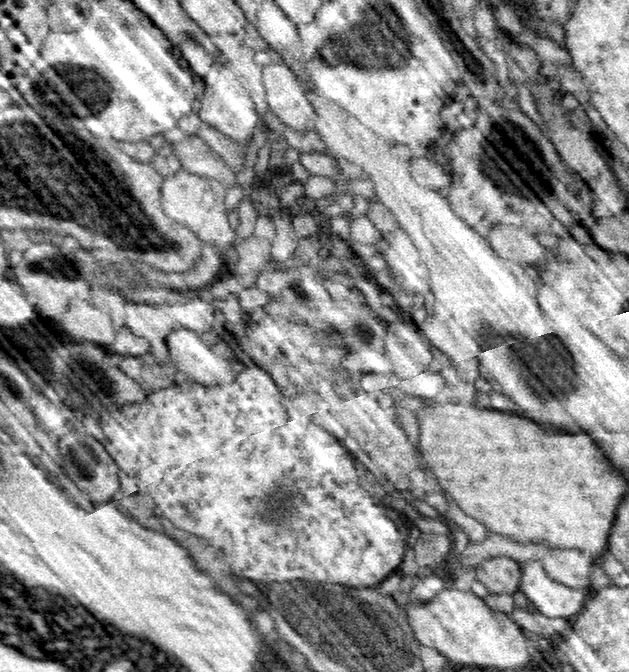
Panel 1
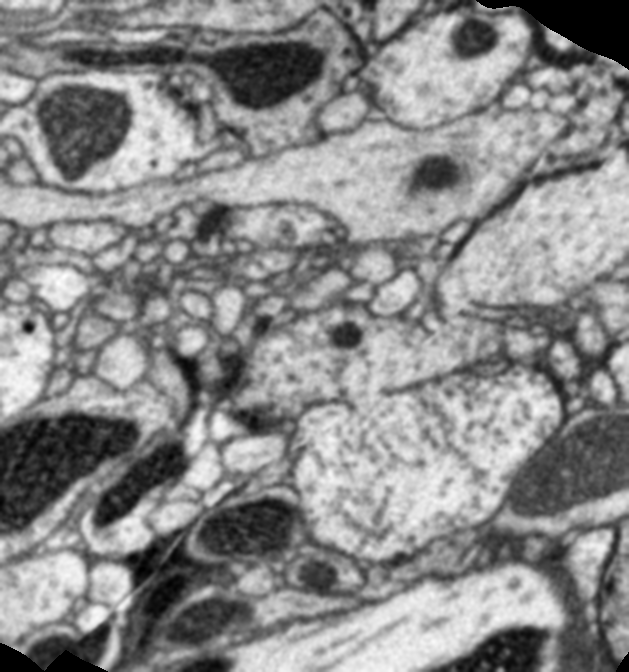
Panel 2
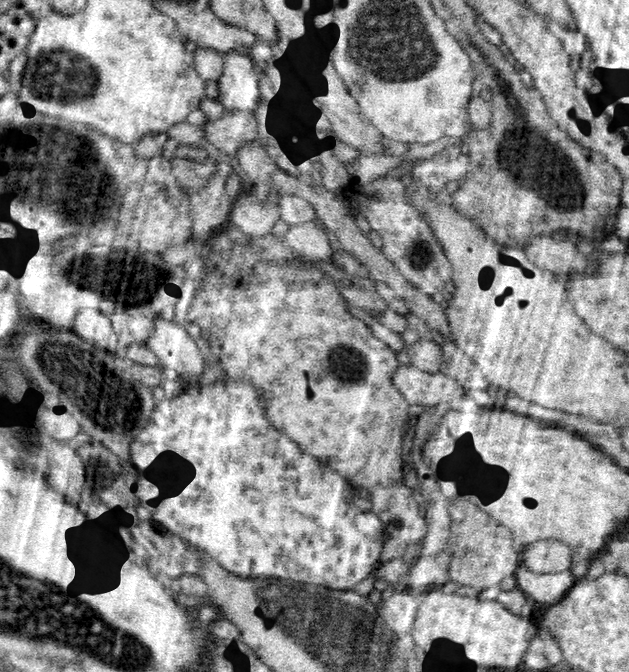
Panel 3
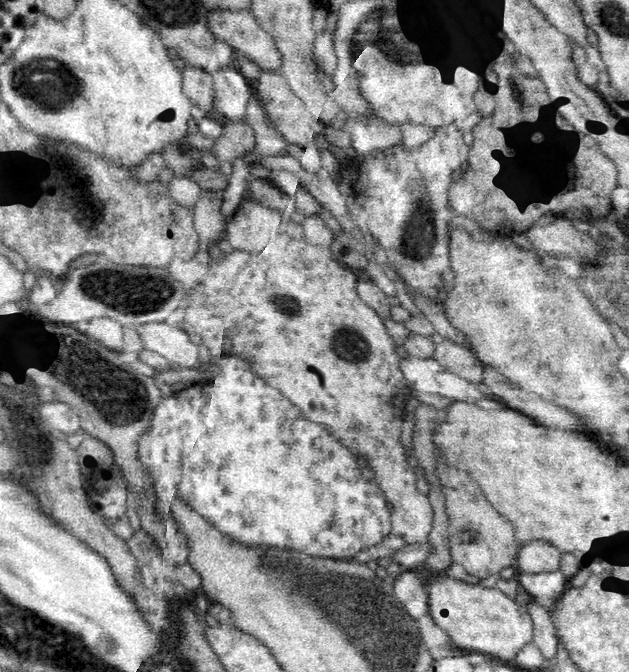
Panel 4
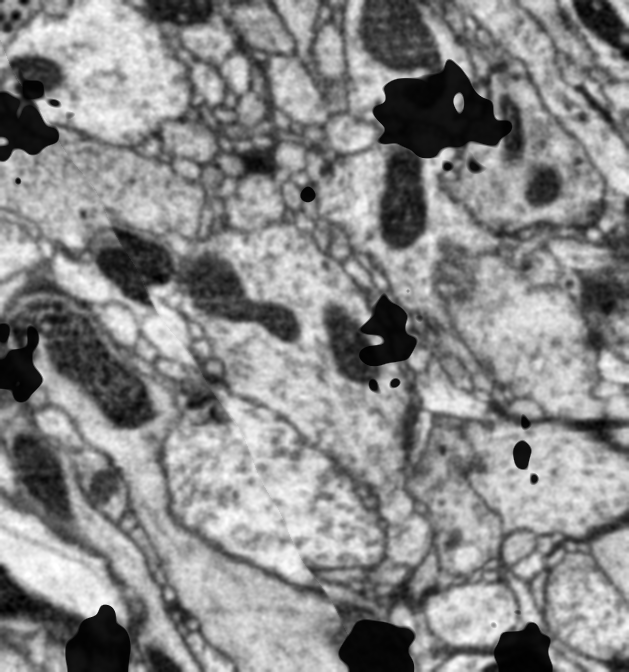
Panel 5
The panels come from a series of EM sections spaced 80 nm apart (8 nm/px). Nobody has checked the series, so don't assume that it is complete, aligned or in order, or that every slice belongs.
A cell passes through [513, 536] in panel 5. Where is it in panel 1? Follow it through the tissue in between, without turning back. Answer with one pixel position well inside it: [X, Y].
[568, 566]

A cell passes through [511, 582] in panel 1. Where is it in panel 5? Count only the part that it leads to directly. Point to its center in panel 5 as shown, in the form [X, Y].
[469, 540]

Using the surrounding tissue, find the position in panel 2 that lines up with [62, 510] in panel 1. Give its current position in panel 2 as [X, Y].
[342, 619]

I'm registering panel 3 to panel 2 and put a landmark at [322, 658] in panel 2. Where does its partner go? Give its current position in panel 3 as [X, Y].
[34, 510]

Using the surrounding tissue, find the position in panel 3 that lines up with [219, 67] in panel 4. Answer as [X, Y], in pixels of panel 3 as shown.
[228, 50]

